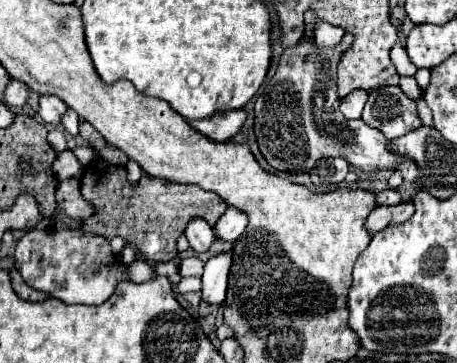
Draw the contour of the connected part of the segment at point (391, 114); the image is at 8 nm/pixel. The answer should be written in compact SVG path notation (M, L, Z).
M391 85L369 91L363 121L379 129L387 139L401 137L423 125L417 113L417 103L405 97L401 87Z

